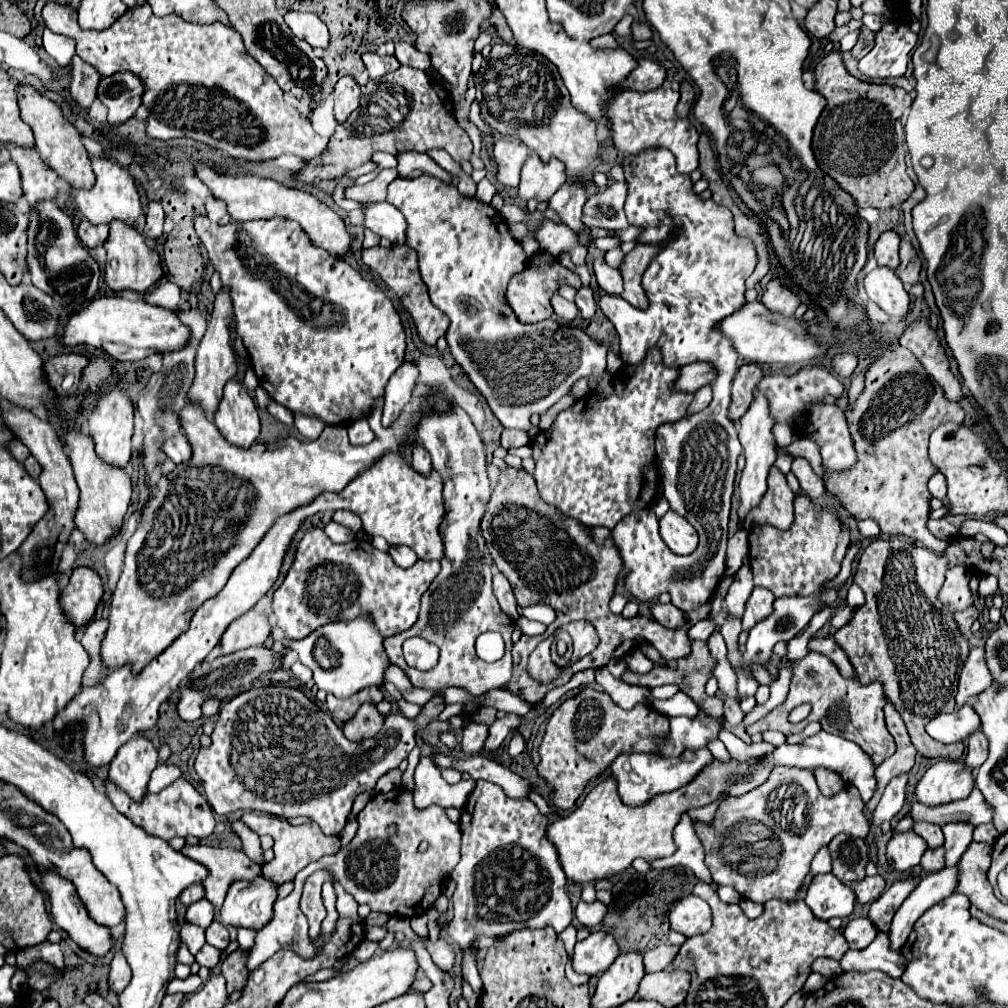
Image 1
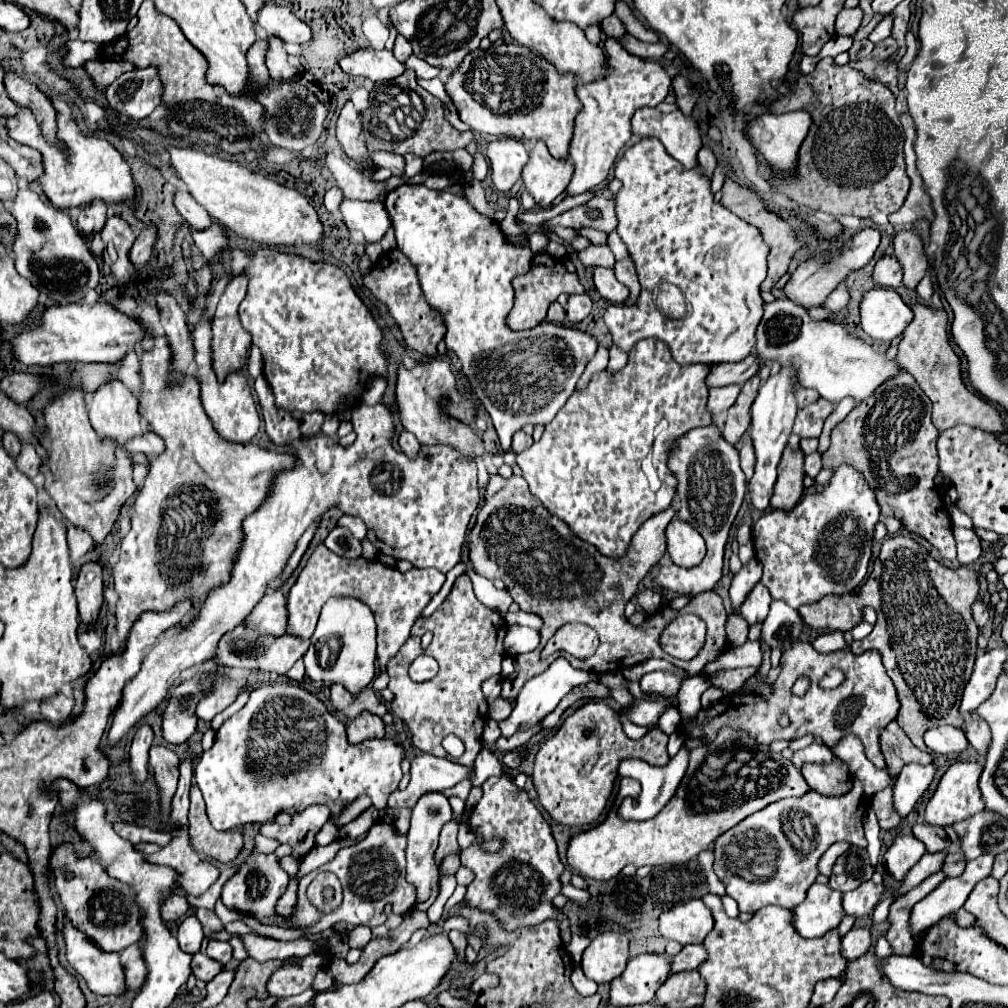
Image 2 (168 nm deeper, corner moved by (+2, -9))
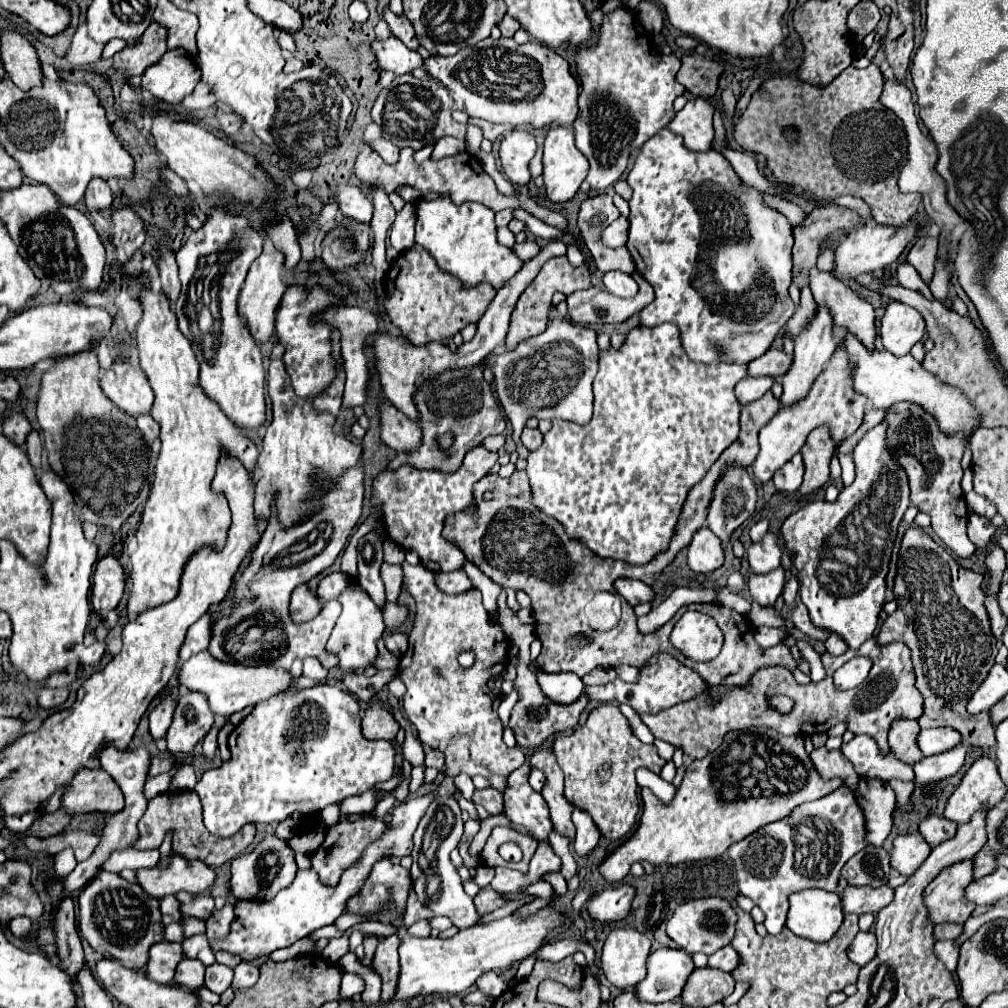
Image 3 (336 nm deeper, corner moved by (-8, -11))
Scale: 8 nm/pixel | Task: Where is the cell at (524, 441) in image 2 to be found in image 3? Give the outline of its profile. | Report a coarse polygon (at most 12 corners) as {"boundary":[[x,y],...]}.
{"boundary":[[523,428],[521,442],[527,450],[541,446],[543,434],[537,428]]}

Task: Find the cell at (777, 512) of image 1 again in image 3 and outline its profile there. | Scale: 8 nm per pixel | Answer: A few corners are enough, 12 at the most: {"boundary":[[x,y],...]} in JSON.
{"boundary":[[827,426],[815,428],[801,448],[805,478],[801,494],[829,480],[837,444]]}

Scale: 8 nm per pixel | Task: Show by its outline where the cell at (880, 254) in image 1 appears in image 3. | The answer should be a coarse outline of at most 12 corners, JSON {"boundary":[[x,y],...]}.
{"boundary":[[911,264],[897,266],[897,280],[903,288],[933,296]]}

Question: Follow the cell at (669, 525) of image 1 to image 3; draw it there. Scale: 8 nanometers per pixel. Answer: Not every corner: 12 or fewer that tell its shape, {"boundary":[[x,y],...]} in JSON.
{"boundary":[[709,528],[693,536],[689,568],[709,574],[725,562],[723,544]]}

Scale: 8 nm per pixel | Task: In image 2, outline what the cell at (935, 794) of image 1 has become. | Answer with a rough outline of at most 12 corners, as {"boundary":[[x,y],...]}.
{"boundary":[[955,762],[925,822],[951,826],[985,808],[979,762]]}

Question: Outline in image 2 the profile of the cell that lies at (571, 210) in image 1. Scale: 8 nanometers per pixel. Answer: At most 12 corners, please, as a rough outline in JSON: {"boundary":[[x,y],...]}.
{"boundary":[[605,42],[609,72],[577,86],[583,104],[567,196],[603,182],[637,108],[665,100],[657,62]]}

